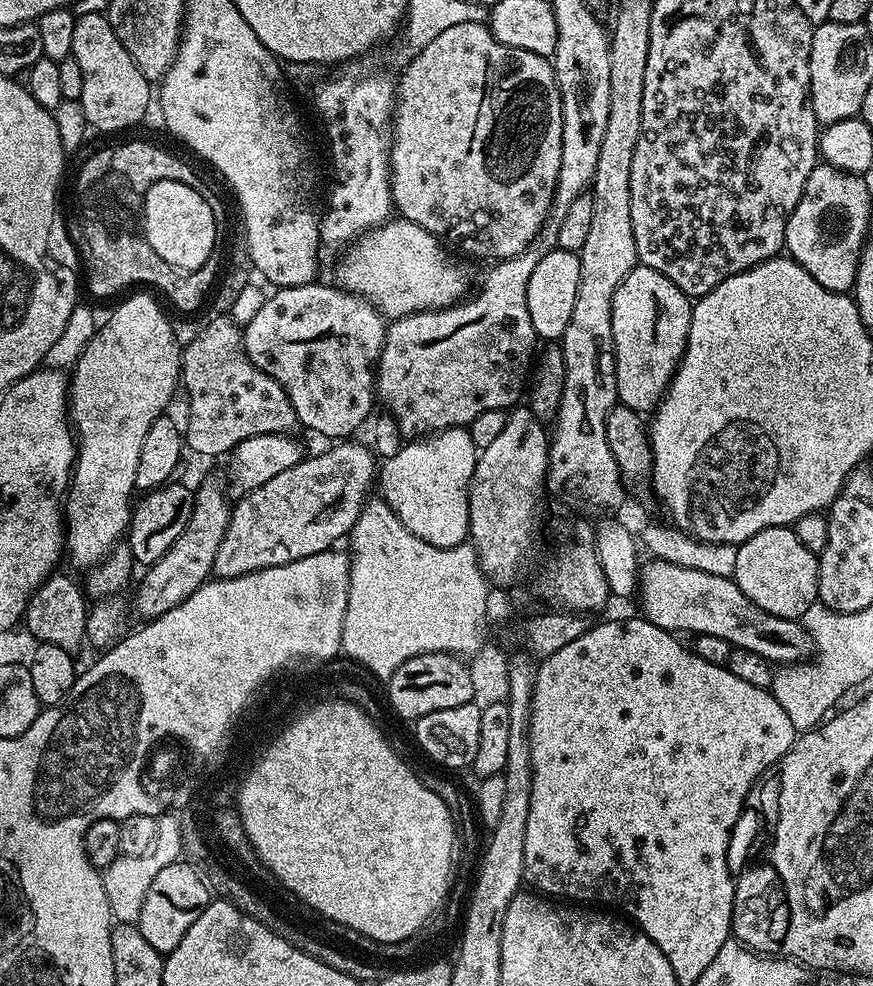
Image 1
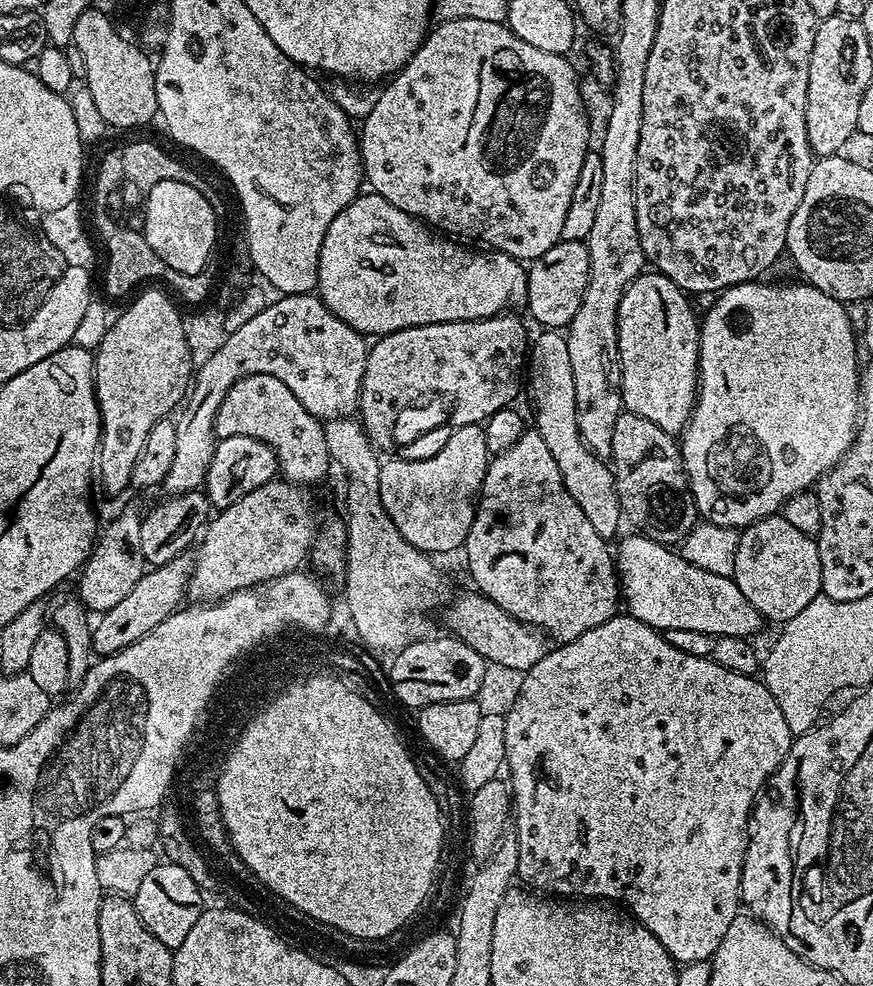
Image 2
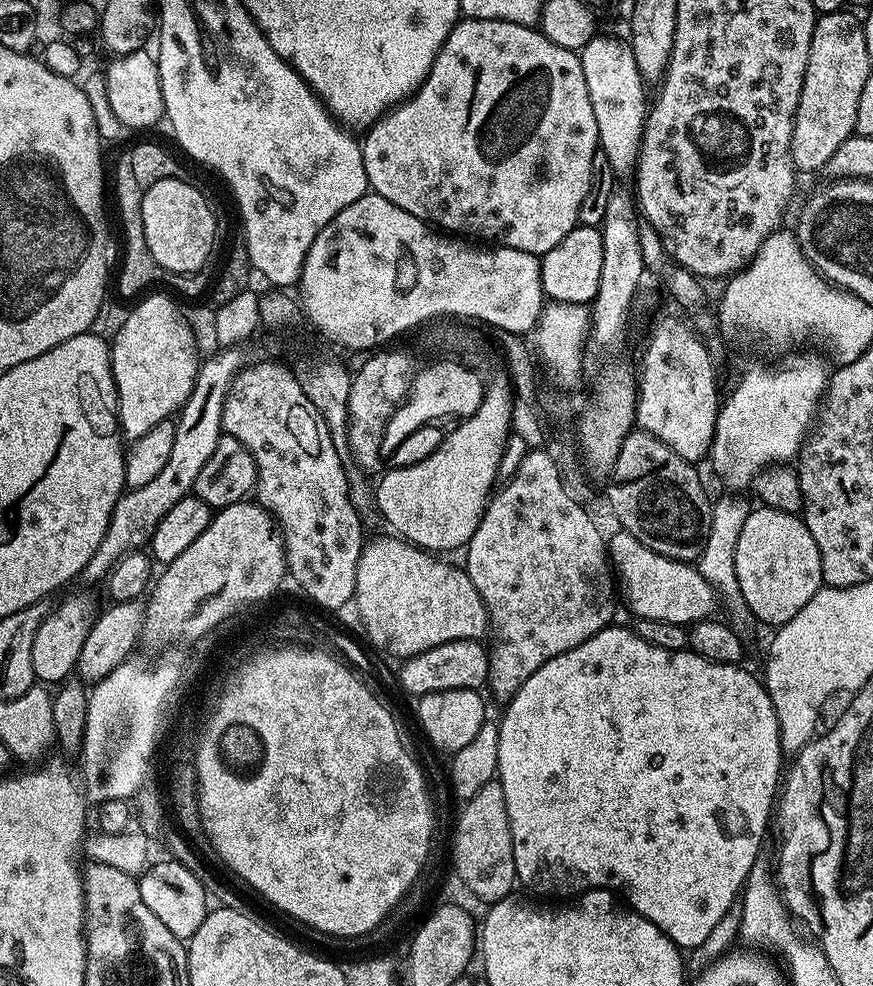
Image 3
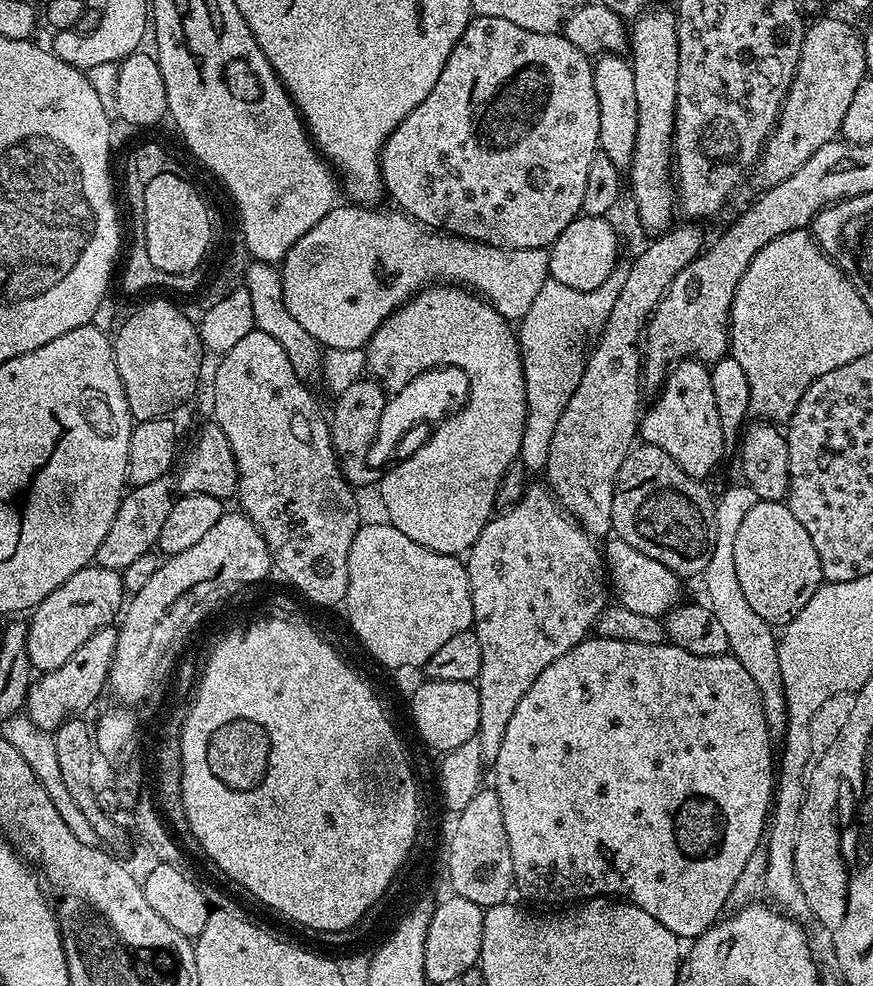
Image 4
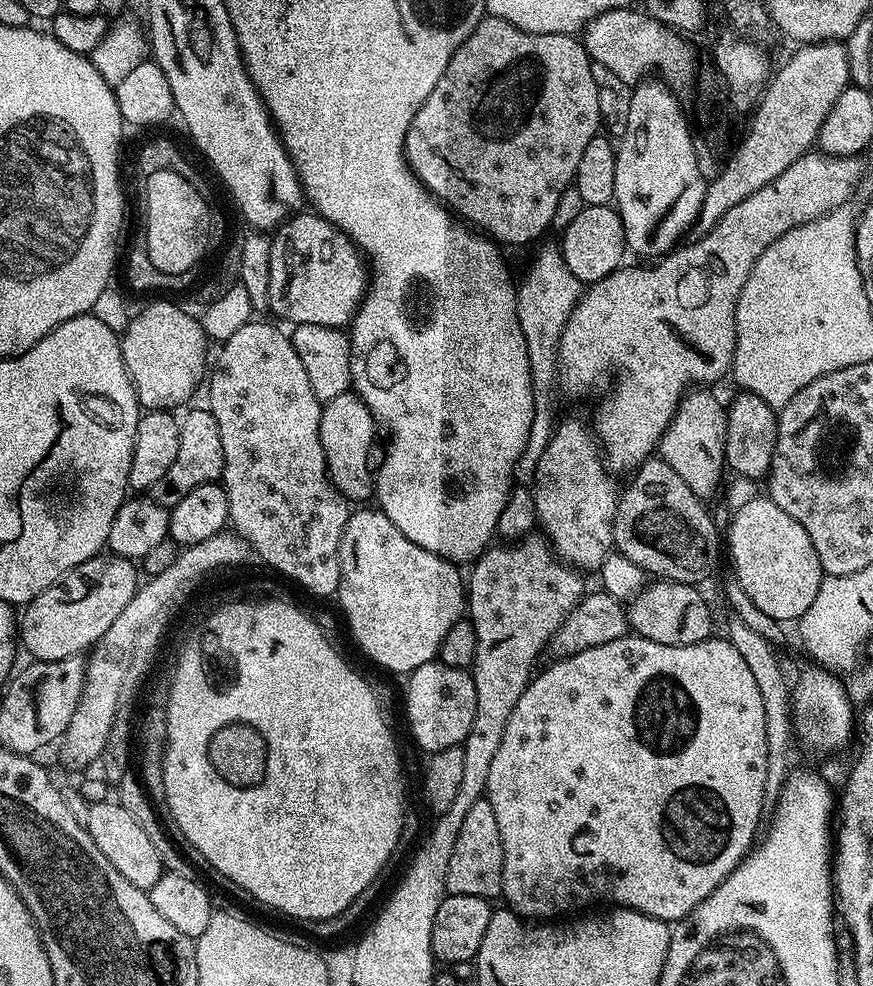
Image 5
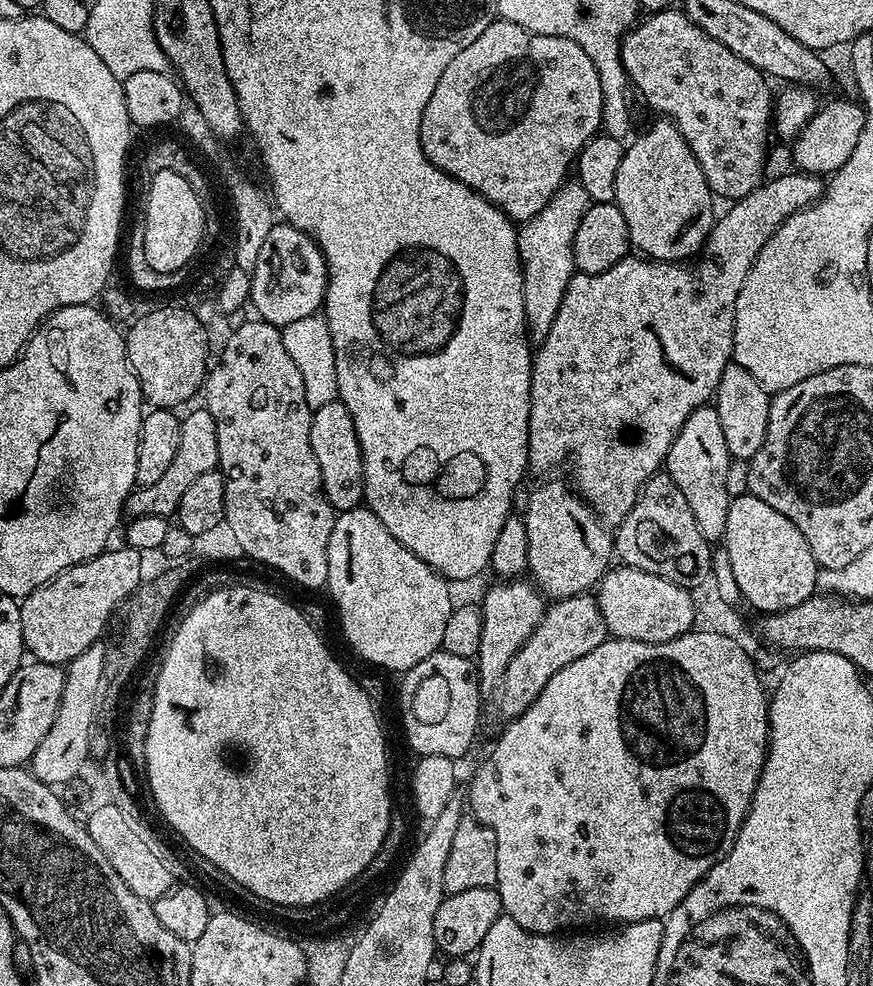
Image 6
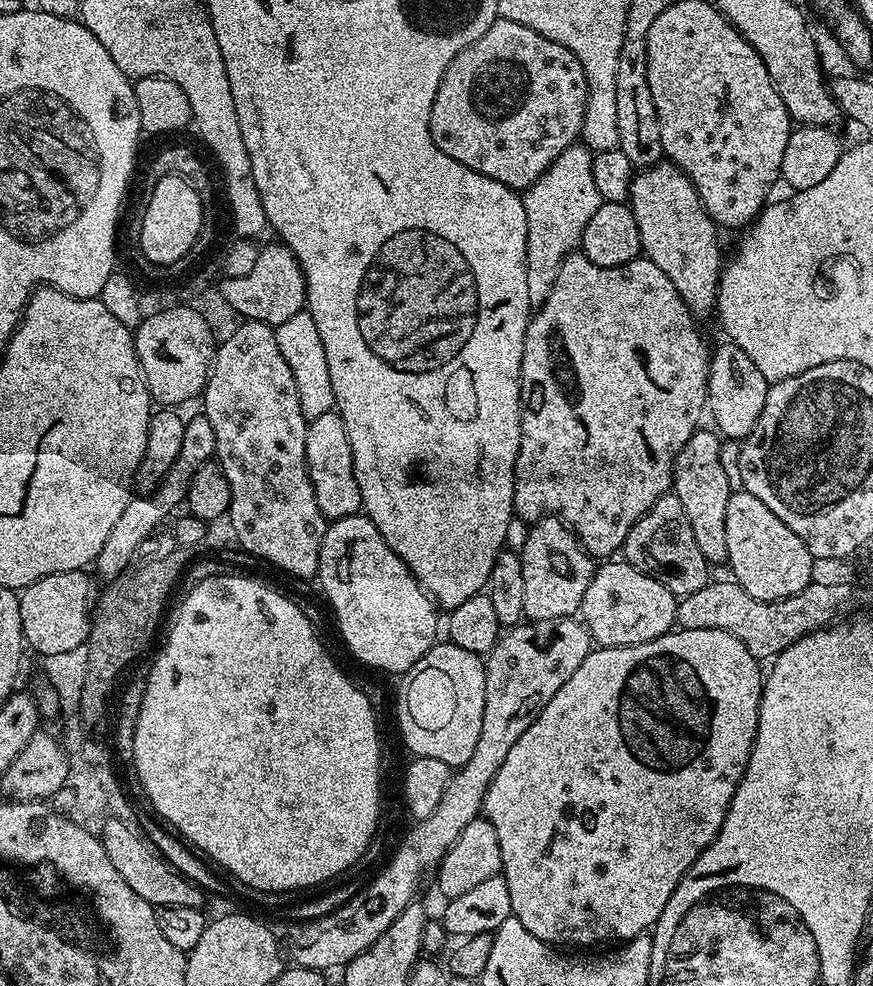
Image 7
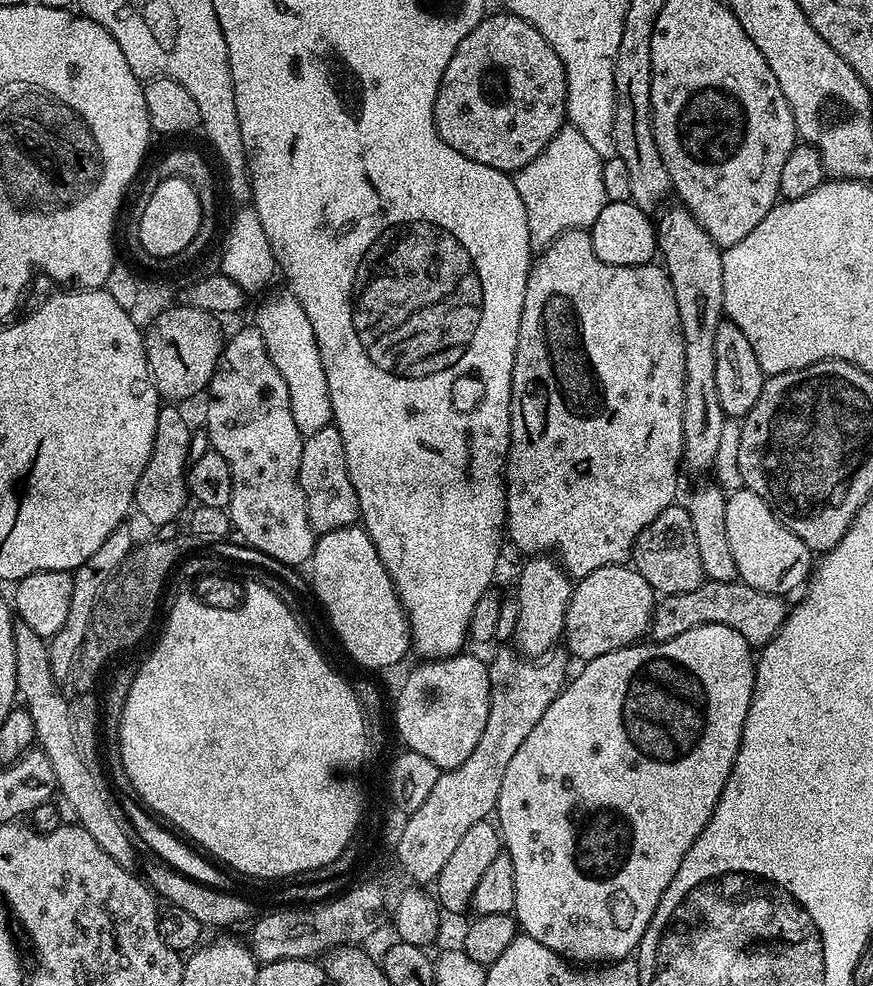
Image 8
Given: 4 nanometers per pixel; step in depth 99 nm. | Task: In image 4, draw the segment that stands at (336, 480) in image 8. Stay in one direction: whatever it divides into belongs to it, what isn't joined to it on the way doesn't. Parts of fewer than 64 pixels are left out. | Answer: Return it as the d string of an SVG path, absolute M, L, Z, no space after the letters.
M358 379L354 386L350 386L350 390L335 397L336 405L332 408L332 416L330 412L332 448L336 451L336 459L340 461L348 483L357 489L364 488L367 484L375 485L378 480L377 473L369 469L366 458L378 432L379 418L382 417L386 401L386 393L383 391L385 392L385 389L375 379Z

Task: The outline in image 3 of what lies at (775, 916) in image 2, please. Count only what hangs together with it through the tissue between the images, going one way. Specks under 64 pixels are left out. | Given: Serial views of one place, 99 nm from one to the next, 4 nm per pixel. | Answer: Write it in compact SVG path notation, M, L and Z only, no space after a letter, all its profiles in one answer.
M815 738L795 753L793 760L796 761L793 762L789 772L787 769L782 780L782 787L778 792L778 803L774 808L774 828L780 831L780 853L776 856L774 884L791 919L801 929L804 927L812 935L811 939L817 945L822 946L824 936L828 936L828 920L824 920L824 900L820 900L820 888L816 888L816 860L824 856L820 848L828 844L828 820L824 820L824 792L828 792L828 772L824 772L824 764L820 764L820 756L812 756L812 748L816 748Z

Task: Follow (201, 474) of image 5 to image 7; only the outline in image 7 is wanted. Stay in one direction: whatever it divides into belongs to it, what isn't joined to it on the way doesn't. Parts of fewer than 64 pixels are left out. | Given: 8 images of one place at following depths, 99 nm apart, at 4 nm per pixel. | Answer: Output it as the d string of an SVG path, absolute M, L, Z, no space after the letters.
M202 414L188 416L184 421L182 430L182 447L178 449L178 458L174 458L173 465L162 478L158 487L147 494L133 495L128 501L126 510L122 510L122 515L118 517L118 522L106 538L102 550L94 561L95 575L101 576L104 582L111 582L117 576L124 575L133 567L132 559L136 556L136 551L148 540L148 535L167 518L177 511L176 507L183 505L188 499L190 490L190 478L198 471L198 466L209 463L216 455L216 443L214 442L214 430L210 427L210 418Z

